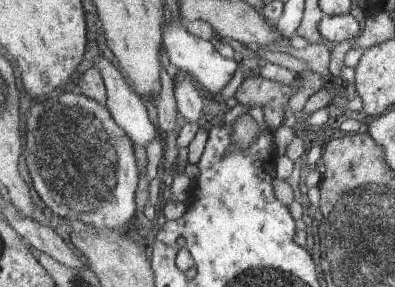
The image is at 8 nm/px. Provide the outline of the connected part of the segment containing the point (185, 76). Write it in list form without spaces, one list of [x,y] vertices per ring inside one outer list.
[[[179,70],[179,75],[175,81],[175,95],[179,102],[180,113],[191,123],[197,123],[201,119],[206,101],[201,97],[197,85],[189,76],[193,75]]]

